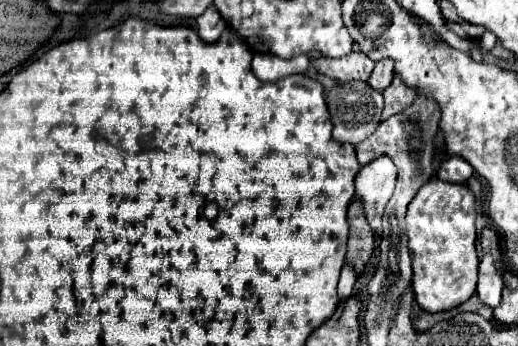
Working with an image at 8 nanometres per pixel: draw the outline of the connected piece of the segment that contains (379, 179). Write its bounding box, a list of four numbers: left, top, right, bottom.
[355,157,397,235]

